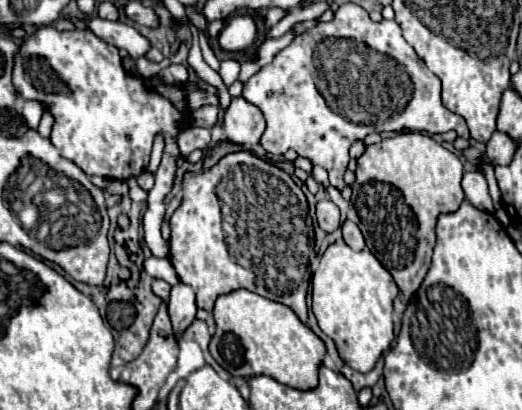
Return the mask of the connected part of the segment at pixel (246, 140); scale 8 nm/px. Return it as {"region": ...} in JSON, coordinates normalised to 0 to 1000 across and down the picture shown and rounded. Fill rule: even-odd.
{"region":[[[456,237],[456,241],[444,241],[441,261],[433,266],[425,315],[429,315],[433,344],[456,349],[464,359],[479,359],[498,344],[498,334],[510,315],[510,300],[506,300],[506,280],[494,261],[487,261],[471,241]]]}

